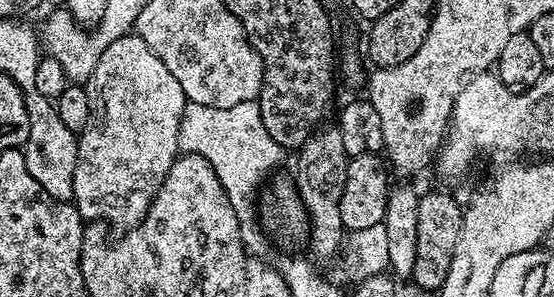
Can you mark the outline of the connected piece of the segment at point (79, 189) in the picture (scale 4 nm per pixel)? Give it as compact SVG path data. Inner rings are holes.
M133 32L125 34L120 40L112 40L112 44L102 50L88 83L88 93L91 99L96 100L96 109L92 114L94 123L81 131L78 139L72 201L83 219L90 222L121 228L137 226L164 182L164 176L168 176L168 168L172 168L174 159L179 157L178 133L188 101L186 93L184 88L180 88L180 80L168 72L164 60L160 60L160 56L144 44L142 37Z

